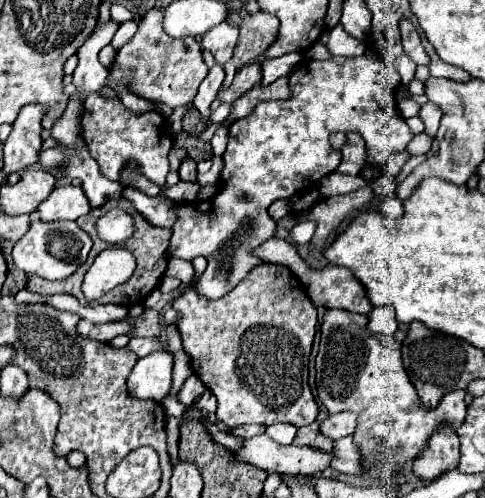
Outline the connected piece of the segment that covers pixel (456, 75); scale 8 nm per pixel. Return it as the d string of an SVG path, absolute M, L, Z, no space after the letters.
M426 47L426 53L430 55L430 73L432 77L444 77L444 79L452 79L452 81L468 81L468 73L460 71L458 67L452 67L448 63L444 63L438 55L434 47Z

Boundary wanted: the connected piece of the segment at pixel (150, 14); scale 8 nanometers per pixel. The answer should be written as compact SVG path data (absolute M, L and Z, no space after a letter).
M152 7L144 13L144 17L138 21L138 31L128 43L122 45L122 49L118 49L116 59L108 71L110 79L128 79L128 89L134 95L140 95L152 103L164 103L174 109L194 99L198 85L208 73L208 67L202 61L202 51L194 37L176 39L164 33L162 13L162 7Z

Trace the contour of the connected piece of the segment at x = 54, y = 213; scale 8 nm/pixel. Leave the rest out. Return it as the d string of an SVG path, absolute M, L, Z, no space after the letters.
M58 185L46 201L38 205L38 217L42 221L58 221L58 219L70 219L76 221L82 215L88 215L90 211L88 197L84 195L82 187L72 185Z

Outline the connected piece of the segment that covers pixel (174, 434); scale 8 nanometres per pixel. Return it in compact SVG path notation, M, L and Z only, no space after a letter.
M170 419L172 423L166 425L166 433L168 433L168 455L170 455L170 463L174 465L174 461L178 459L178 419Z

